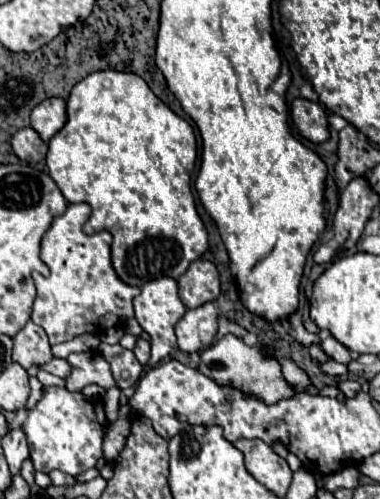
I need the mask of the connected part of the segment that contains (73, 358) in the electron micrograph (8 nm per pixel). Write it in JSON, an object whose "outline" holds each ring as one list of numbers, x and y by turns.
{"outline":[[96,351,70,353,68,363,72,367,70,375,66,377,66,389,68,391,78,393,86,385,100,385,104,389,110,389,116,385,112,379,112,373,110,373,110,365]]}

